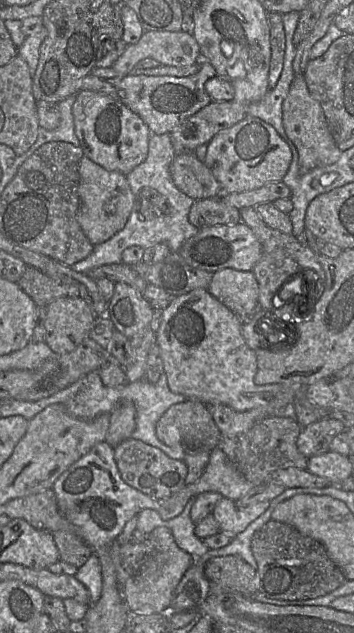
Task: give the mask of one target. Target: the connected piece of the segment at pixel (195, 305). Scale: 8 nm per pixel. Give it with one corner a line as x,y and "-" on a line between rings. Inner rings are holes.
198,288
174,297
172,302
160,312
156,331
156,344
160,348
170,390
208,406
222,404
239,412
265,408
272,403
283,386
255,384
254,378
258,371
257,355
256,351
247,345
242,334
242,325
242,320
208,289

